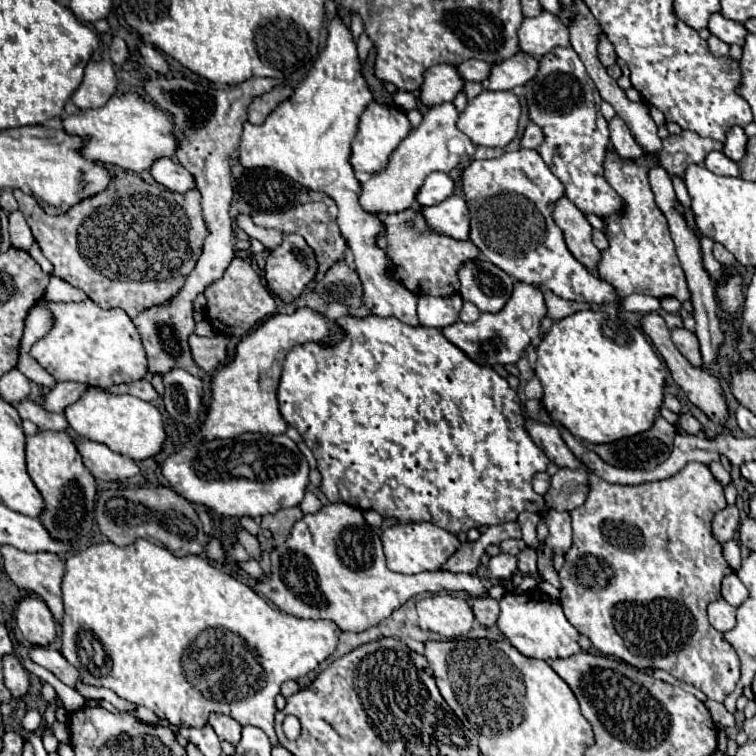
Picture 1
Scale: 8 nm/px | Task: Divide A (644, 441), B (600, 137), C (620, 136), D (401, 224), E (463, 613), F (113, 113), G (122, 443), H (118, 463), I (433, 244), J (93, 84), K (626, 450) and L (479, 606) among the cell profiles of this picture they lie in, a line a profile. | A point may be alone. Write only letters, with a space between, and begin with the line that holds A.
A K
B
C
D I
E
F
G
H
J
L

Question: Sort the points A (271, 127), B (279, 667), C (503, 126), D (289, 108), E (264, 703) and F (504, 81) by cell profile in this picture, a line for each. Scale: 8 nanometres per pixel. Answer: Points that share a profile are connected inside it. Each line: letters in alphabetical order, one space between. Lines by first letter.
A D
B E
C
F

